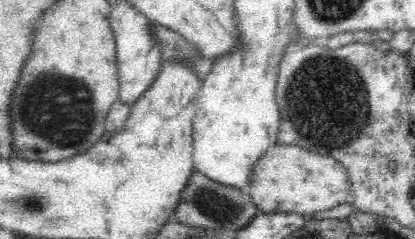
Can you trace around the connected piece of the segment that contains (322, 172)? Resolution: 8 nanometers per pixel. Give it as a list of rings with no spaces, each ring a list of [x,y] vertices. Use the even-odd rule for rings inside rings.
[[[278,144],[267,148],[251,166],[246,191],[255,205],[255,214],[297,213],[308,216],[325,212],[337,204],[351,203],[349,177],[341,163],[295,144]]]

